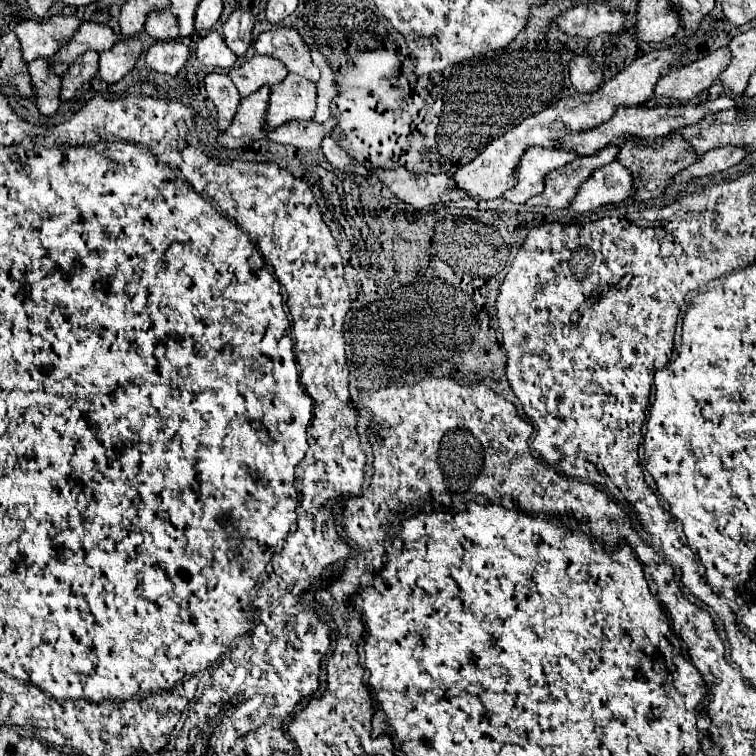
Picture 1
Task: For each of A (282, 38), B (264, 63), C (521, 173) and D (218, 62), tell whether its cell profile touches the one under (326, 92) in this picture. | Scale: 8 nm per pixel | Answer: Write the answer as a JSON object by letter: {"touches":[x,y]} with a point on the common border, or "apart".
{"A":{"touches":[315,65]},"B":"apart","C":"apart","D":"apart"}

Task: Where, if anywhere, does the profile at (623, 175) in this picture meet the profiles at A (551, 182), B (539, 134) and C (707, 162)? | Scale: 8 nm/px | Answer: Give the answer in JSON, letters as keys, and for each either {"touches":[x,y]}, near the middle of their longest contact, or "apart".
{"A":{"touches":[586,179]},"B":"apart","C":"apart"}

